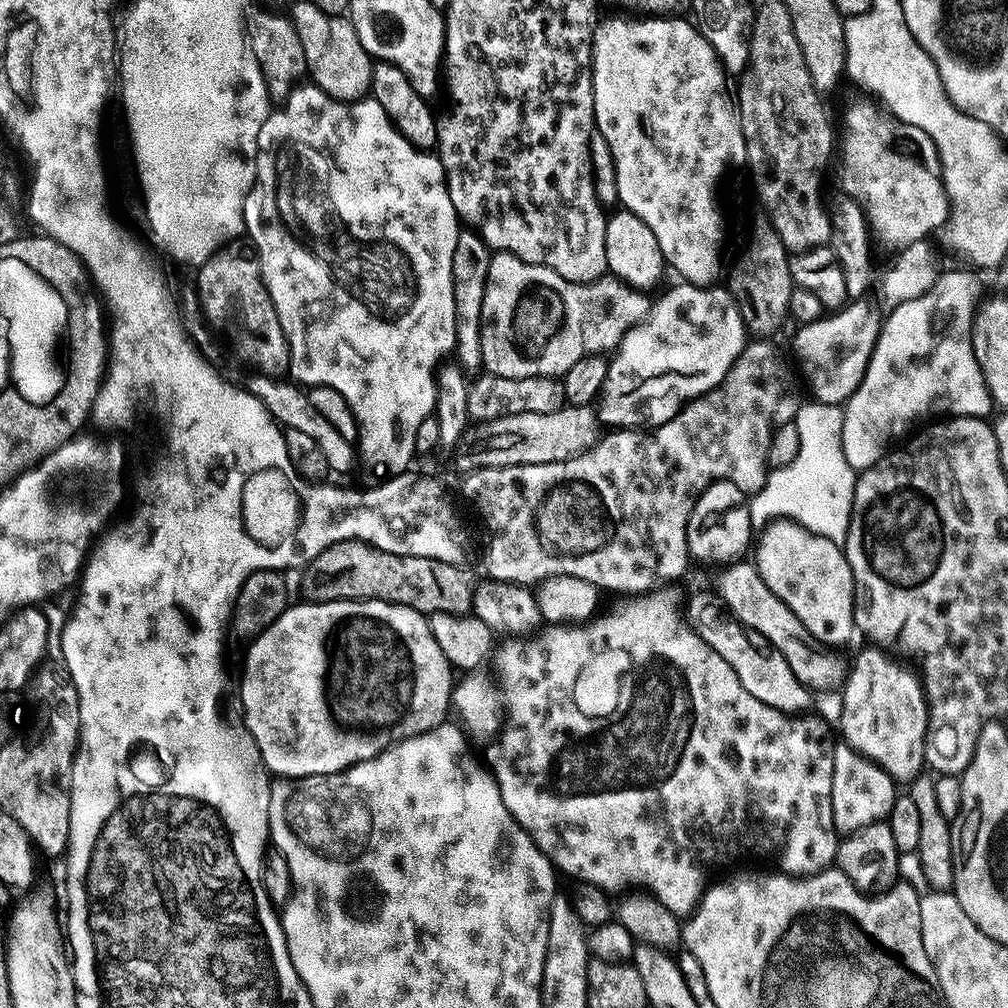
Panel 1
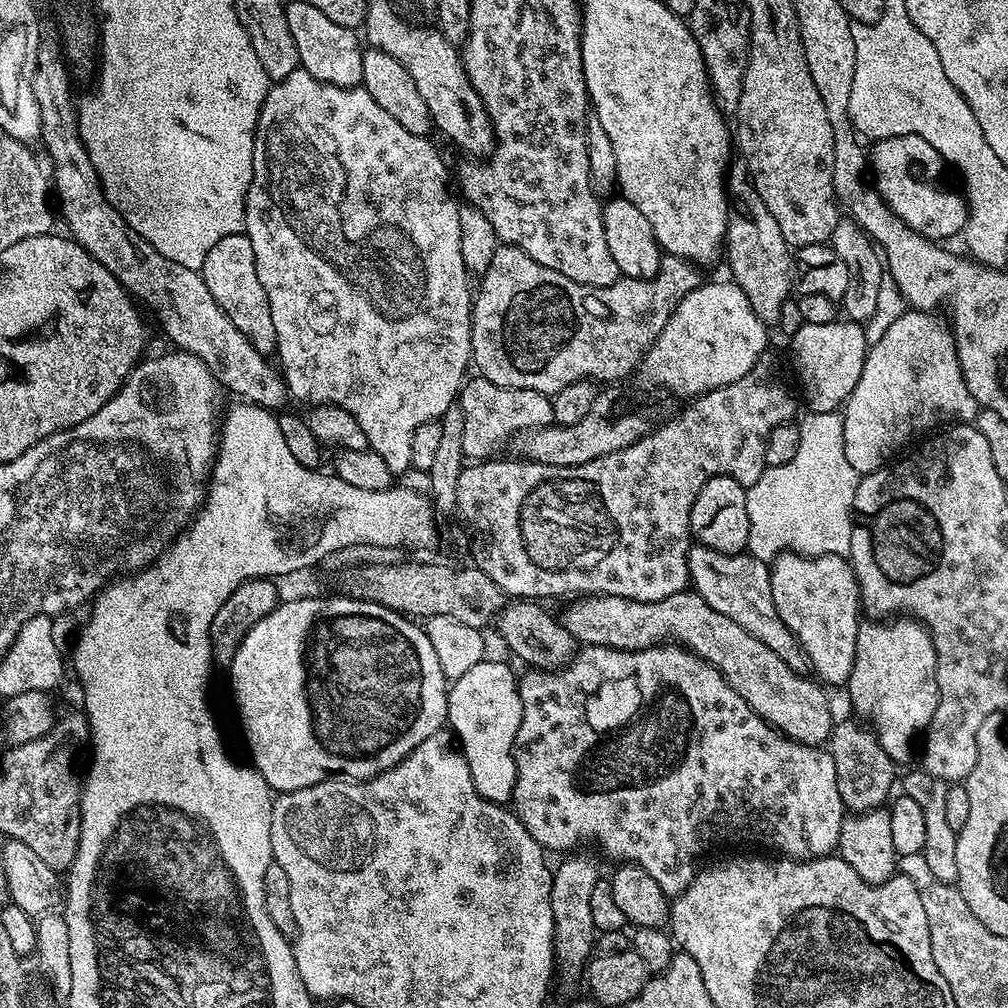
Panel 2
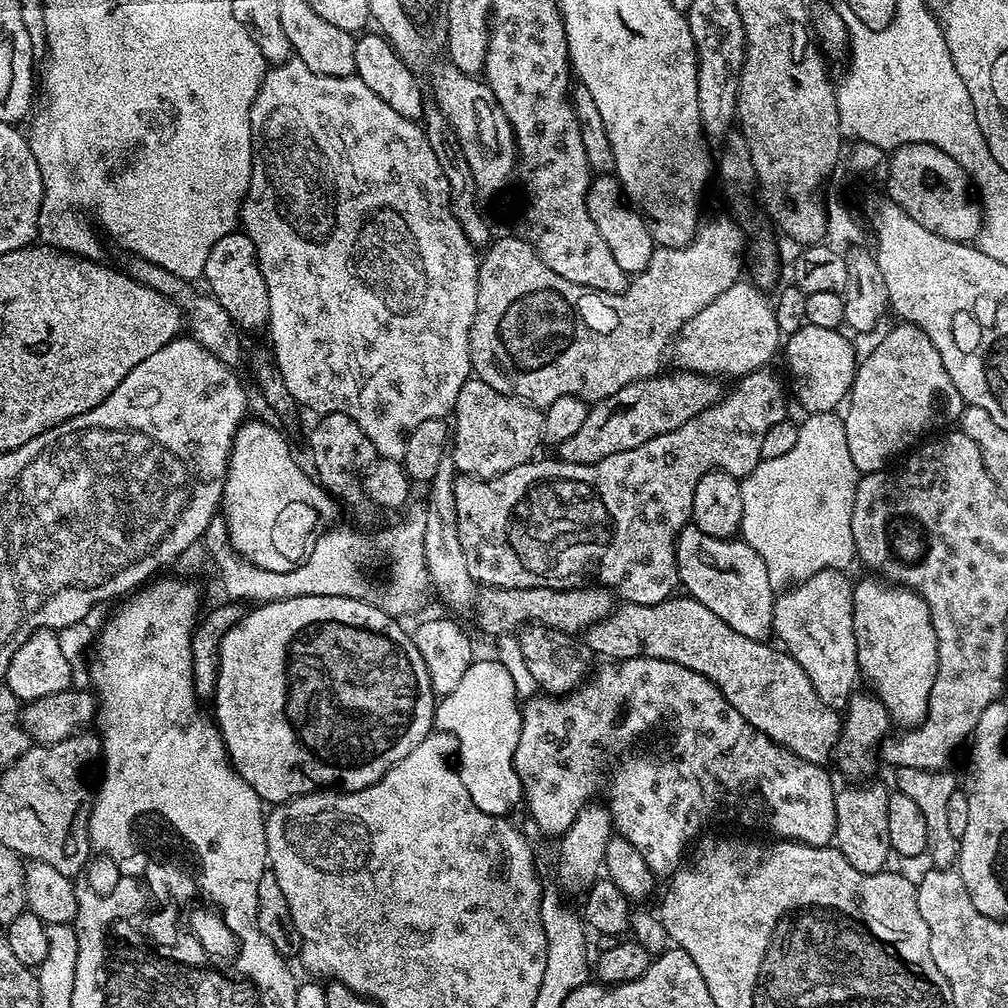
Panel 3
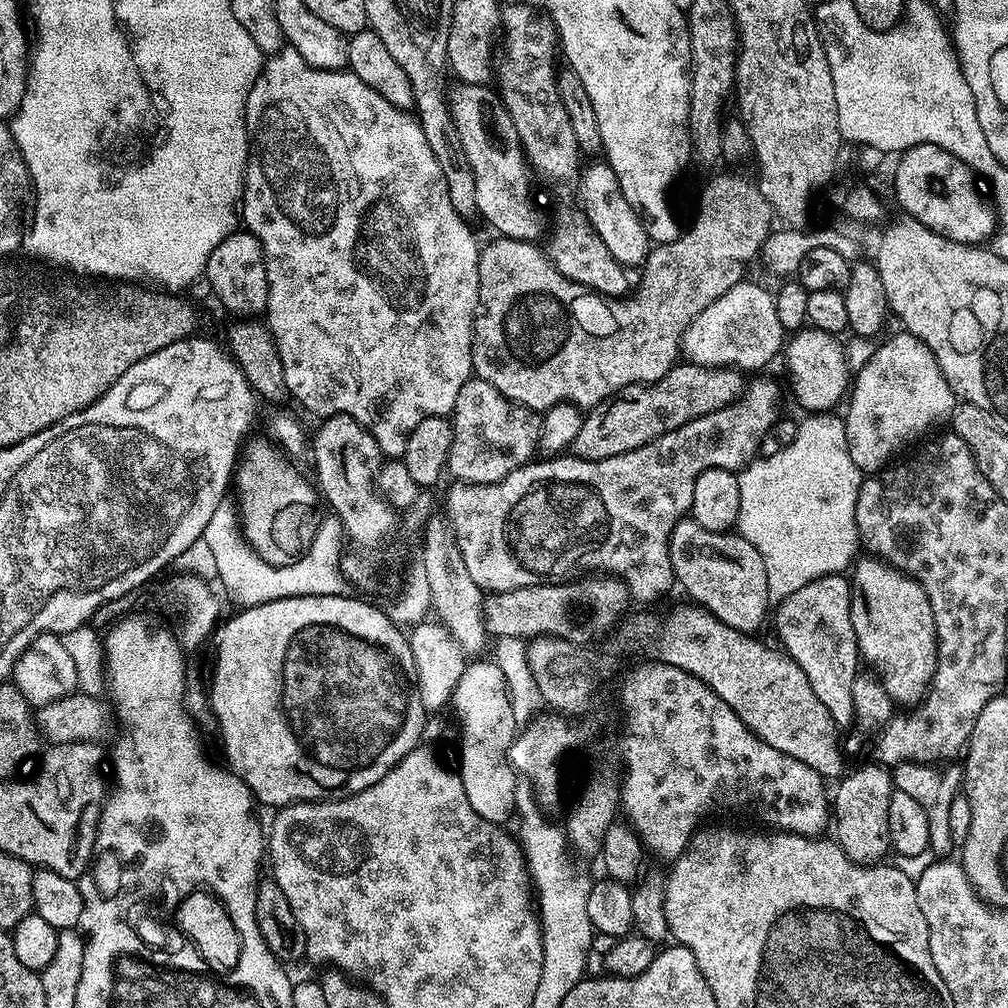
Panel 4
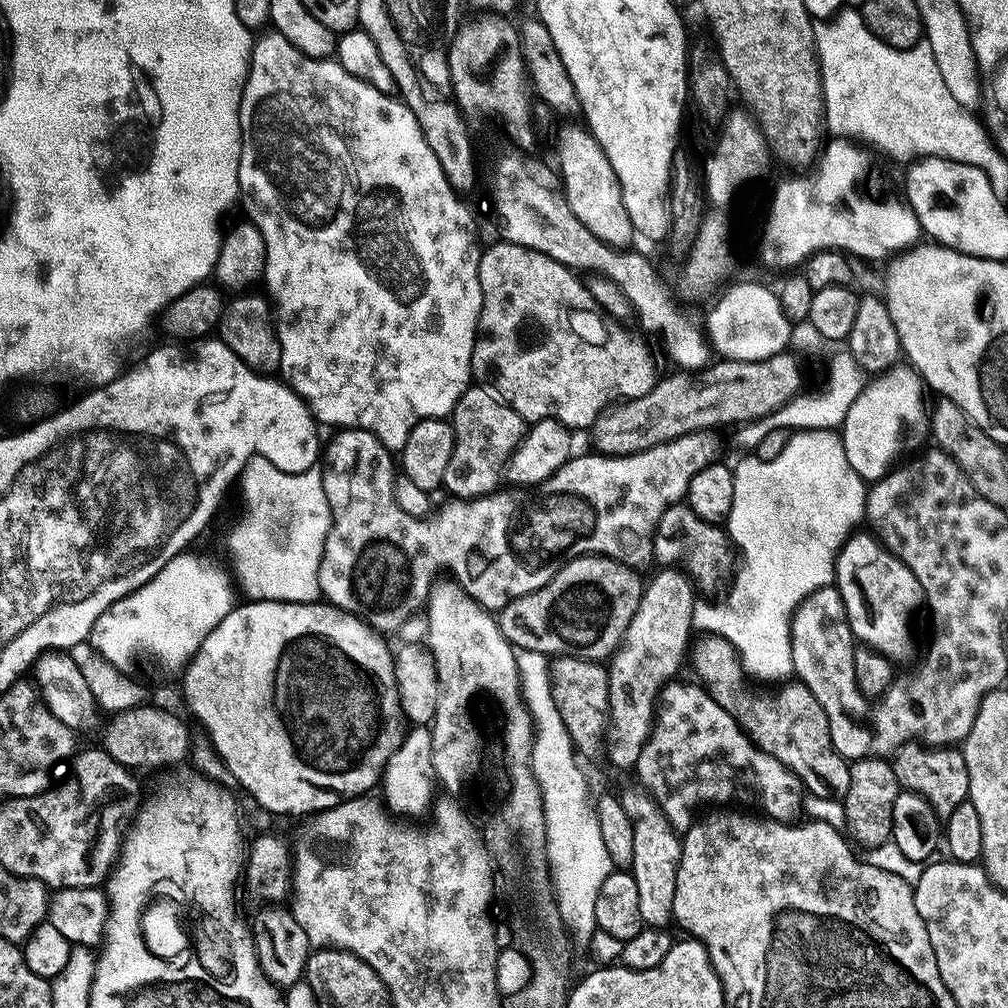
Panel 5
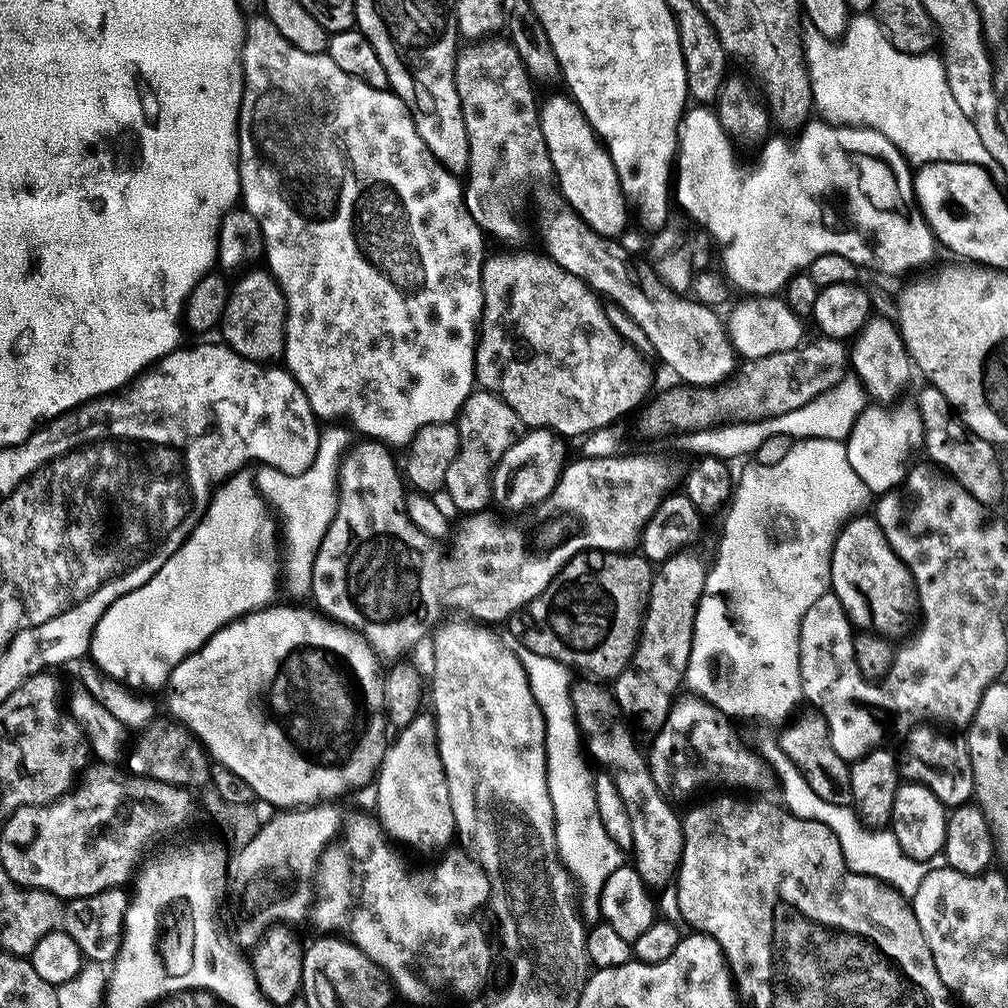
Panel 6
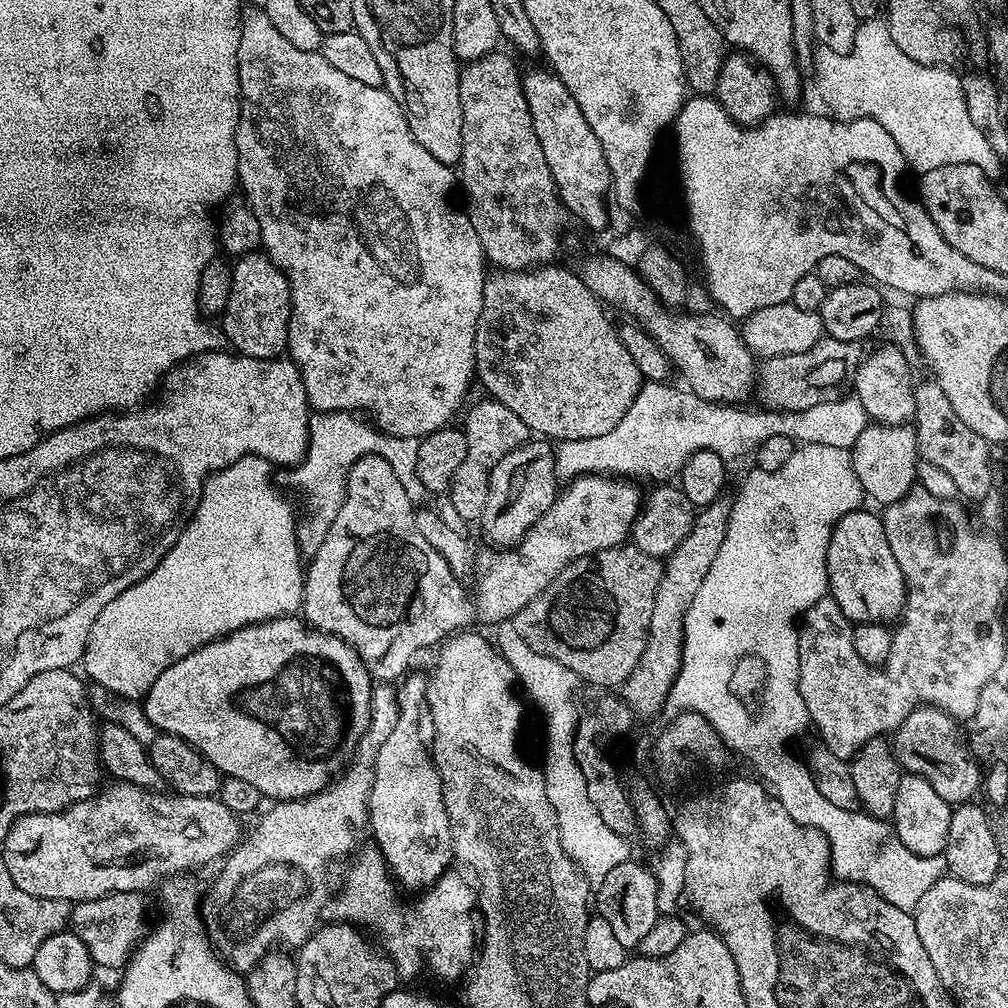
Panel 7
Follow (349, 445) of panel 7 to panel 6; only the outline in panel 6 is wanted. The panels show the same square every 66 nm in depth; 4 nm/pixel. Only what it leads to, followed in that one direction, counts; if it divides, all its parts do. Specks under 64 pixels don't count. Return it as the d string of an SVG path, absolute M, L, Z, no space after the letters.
M344 426L325 427L318 454L305 472L291 476L285 472L273 471L272 480L276 484L268 484L262 488L267 503L276 507L276 512L284 523L284 584L296 596L303 592L304 595L311 593L314 558L330 522L336 517L336 482L340 458L349 443L347 431L349 429Z

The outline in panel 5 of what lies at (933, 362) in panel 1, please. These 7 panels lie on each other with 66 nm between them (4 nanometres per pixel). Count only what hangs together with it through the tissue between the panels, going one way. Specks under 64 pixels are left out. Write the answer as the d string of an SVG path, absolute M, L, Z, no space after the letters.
M893 366L873 375L854 399L842 425L846 458L850 458L850 466L865 482L887 476L901 459L899 456L918 447L930 432L930 408L924 405L926 385L914 367L900 367Z

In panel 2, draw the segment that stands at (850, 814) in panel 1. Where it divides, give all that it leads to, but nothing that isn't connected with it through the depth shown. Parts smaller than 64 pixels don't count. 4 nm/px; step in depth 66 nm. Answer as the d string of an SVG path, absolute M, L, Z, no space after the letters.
M851 719L844 720L841 724L840 721L833 723L832 735L826 741L826 748L834 758L834 774L838 774L838 794L842 794L845 809L855 814L879 808L893 795L892 783L895 780L897 783L898 768L890 754L882 750L871 727L859 719Z

